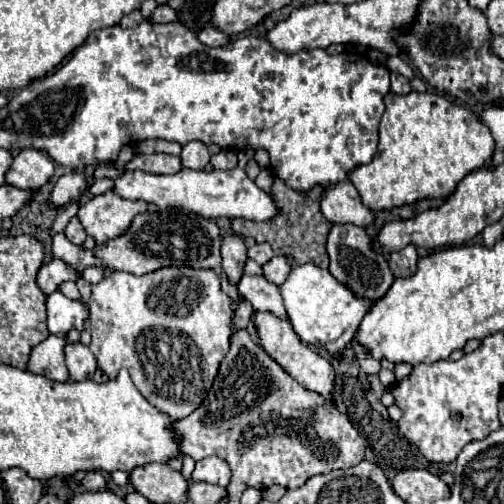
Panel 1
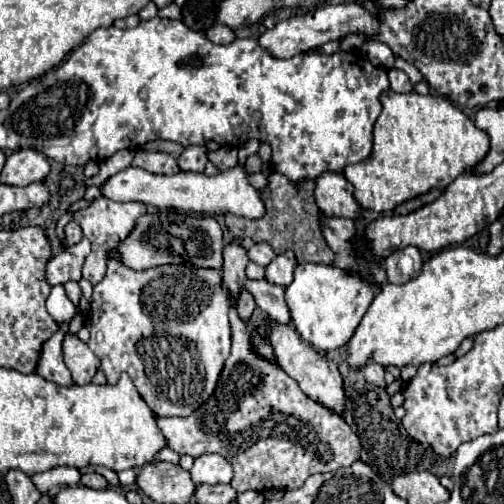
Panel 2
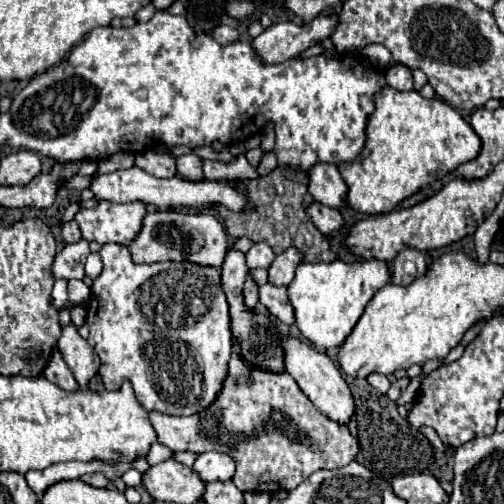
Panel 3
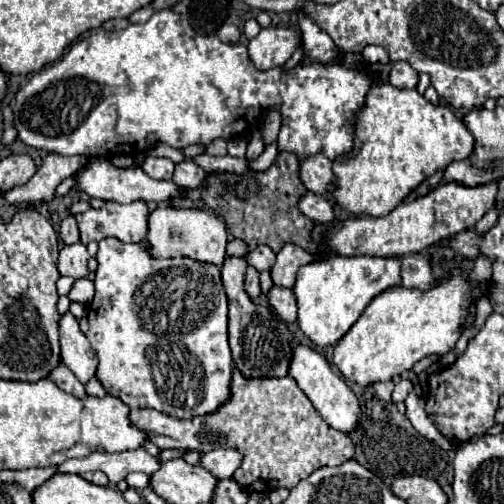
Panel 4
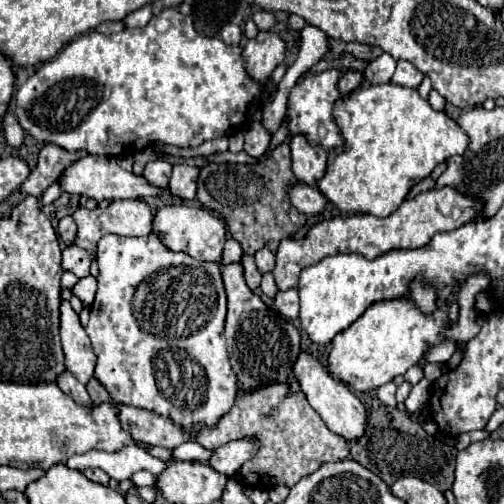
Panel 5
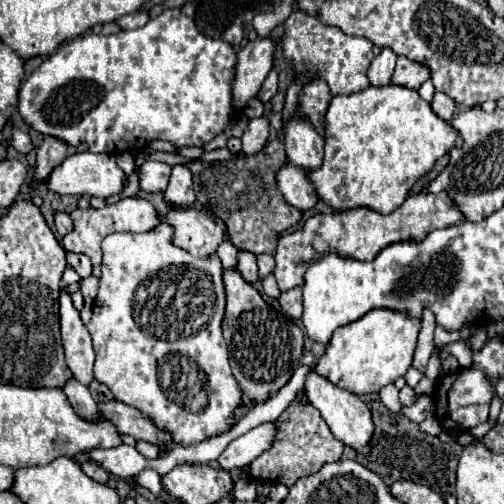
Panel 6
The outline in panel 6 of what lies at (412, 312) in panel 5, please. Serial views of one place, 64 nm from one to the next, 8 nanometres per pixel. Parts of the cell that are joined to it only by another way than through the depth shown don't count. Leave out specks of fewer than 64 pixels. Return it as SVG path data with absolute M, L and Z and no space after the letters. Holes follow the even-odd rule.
M372 310L360 320L340 326L312 370L328 378L334 386L358 396L380 392L380 388L392 384L410 368L418 332L420 320L412 320L392 310Z

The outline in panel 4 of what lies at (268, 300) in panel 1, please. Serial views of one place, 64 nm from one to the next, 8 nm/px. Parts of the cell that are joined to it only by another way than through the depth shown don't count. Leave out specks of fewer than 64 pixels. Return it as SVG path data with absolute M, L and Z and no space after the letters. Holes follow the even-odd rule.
M274 286L270 292L268 292L268 300L270 304L276 308L276 314L286 320L286 322L296 322L296 296L292 290L288 288L278 288Z

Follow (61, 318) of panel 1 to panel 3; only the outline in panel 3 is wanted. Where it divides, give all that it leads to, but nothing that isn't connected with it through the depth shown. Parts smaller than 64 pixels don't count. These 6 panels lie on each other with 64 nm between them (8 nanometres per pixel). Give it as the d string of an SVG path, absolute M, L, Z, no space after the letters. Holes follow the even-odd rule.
M56 280L52 290L52 300L56 310L60 310L62 306L68 306L68 280Z

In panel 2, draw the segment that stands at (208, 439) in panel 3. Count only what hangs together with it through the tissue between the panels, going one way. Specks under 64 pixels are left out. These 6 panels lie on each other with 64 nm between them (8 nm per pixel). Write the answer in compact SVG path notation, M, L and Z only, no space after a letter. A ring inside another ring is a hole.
M230 298L230 324L232 324L232 352L220 374L220 382L212 398L186 418L158 418L158 428L168 446L178 454L190 454L194 458L216 452L222 454L234 466L232 488L242 494L246 490L294 490L300 488L308 476L316 472L334 472L342 466L350 466L360 458L362 444L342 416L320 406L308 398L300 386L278 366L252 352L246 324L236 312L236 302Z

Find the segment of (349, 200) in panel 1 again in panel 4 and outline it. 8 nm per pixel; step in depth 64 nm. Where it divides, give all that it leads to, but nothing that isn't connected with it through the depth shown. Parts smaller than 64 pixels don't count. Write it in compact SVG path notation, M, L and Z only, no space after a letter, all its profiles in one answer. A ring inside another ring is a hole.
M318 152L316 156L306 156L298 164L300 164L300 180L306 186L306 190L330 198L330 192L334 190L332 160L328 160L322 152Z

